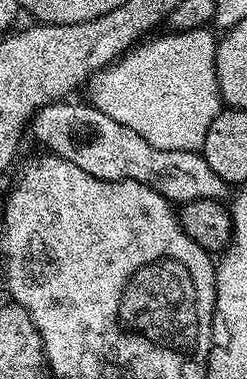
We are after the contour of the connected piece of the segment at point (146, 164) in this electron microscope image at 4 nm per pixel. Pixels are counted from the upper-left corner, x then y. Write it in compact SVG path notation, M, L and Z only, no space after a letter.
M74 99L54 101L36 111L29 126L30 132L44 145L48 154L89 171L97 179L106 181L136 181L157 191L169 202L186 203L197 199L223 201L229 186L205 163L198 152L189 150L161 150L147 143L136 131L117 123L90 103L78 105Z

